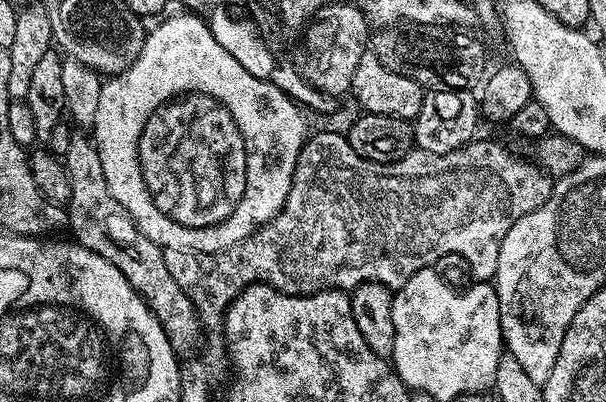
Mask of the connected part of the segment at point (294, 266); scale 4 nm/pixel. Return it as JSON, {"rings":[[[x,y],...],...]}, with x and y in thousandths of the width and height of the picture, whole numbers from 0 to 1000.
{"rings":[[[513,331],[498,361],[495,388],[488,398],[488,418],[482,428],[482,468],[475,468],[475,488],[465,510],[465,525],[447,552],[422,572],[416,587],[409,587],[401,602],[389,604],[383,617],[366,624],[363,632],[325,632],[315,622],[277,622],[272,624],[277,677],[290,694],[290,706],[304,716],[307,734],[317,746],[317,756],[327,771],[327,794],[342,823],[365,823],[370,811],[370,784],[380,764],[386,739],[414,701],[434,701],[437,711],[454,711],[457,721],[467,721],[472,731],[520,731],[530,721],[563,721],[576,726],[597,701],[625,701],[645,716],[665,711],[682,682],[695,672],[715,664],[716,652],[736,642],[741,632],[757,632],[762,642],[776,642],[776,672],[784,682],[784,694],[809,697],[822,674],[825,647],[825,607],[832,607],[832,587],[838,587],[838,567],[851,557],[865,537],[871,537],[884,517],[891,517],[904,498],[911,470],[911,443],[893,413],[880,400],[866,403],[848,383],[840,383],[822,353],[794,353],[784,348],[774,353],[766,368],[752,368],[752,378],[733,378],[731,383],[708,383],[693,371],[682,371],[660,398],[652,403],[616,403],[601,388],[594,388],[581,368],[573,336]]]}

